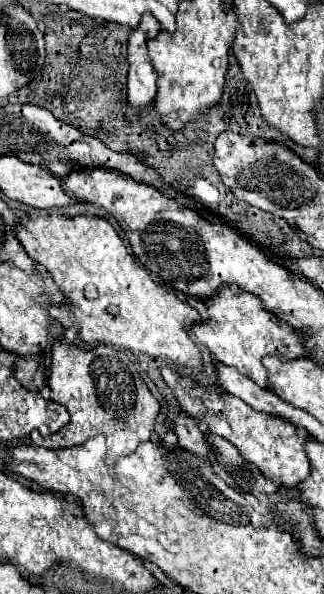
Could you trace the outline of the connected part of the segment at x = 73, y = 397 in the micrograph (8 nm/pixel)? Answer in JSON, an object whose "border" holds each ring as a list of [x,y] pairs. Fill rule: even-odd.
{"border":[[[67,339],[55,341],[51,347],[51,373],[47,383],[51,387],[51,401],[65,405],[71,421],[55,435],[45,437],[43,447],[73,447],[103,433],[107,437],[107,465],[113,467],[121,455],[131,455],[141,441],[149,439],[159,403],[127,353],[107,345],[81,349]]]}

